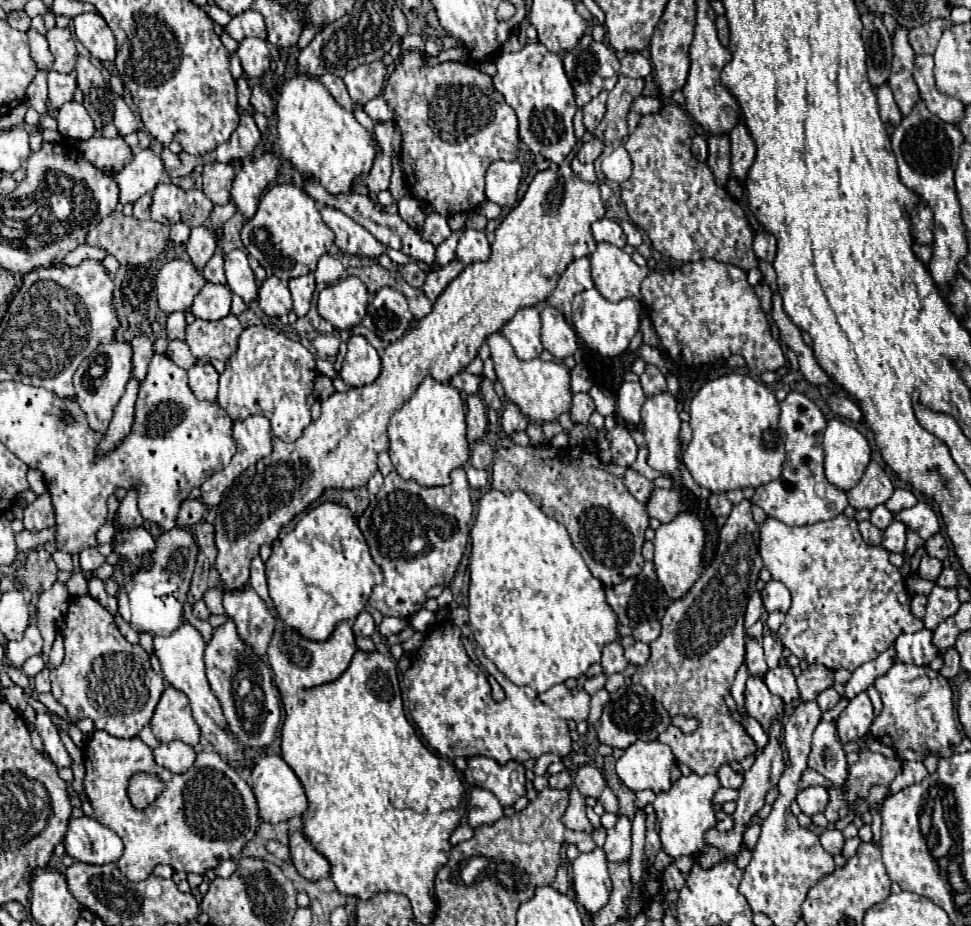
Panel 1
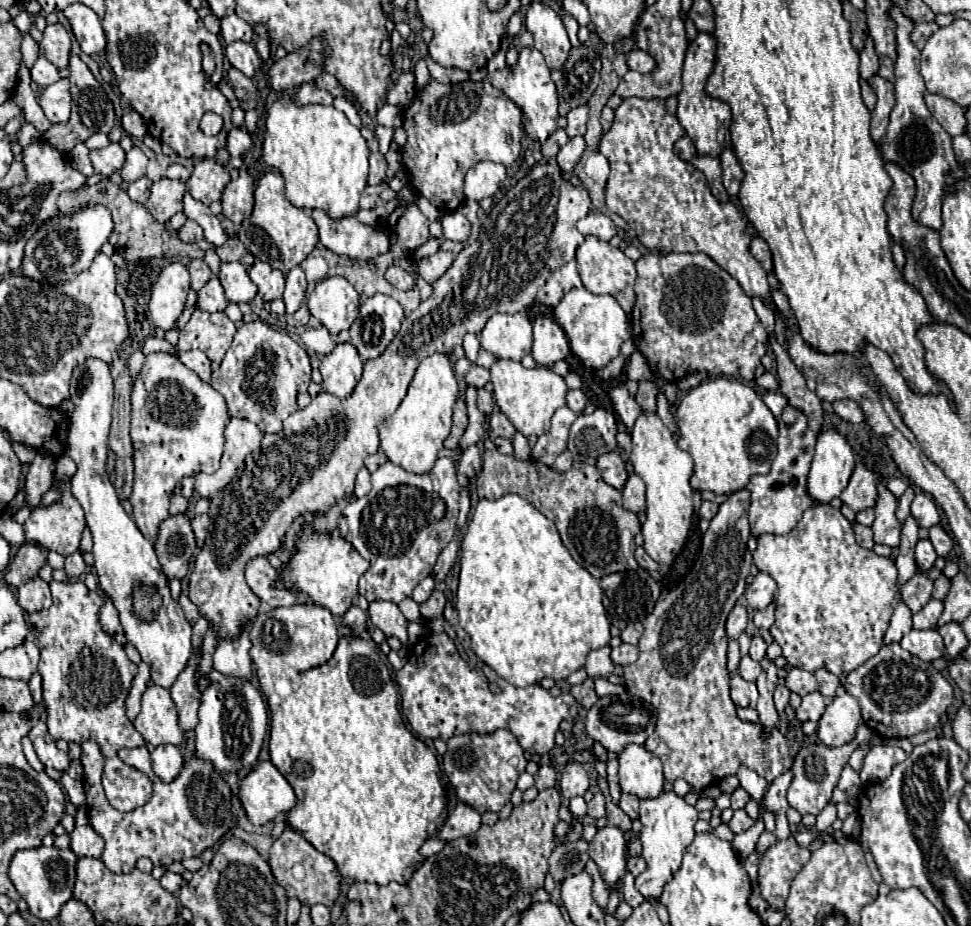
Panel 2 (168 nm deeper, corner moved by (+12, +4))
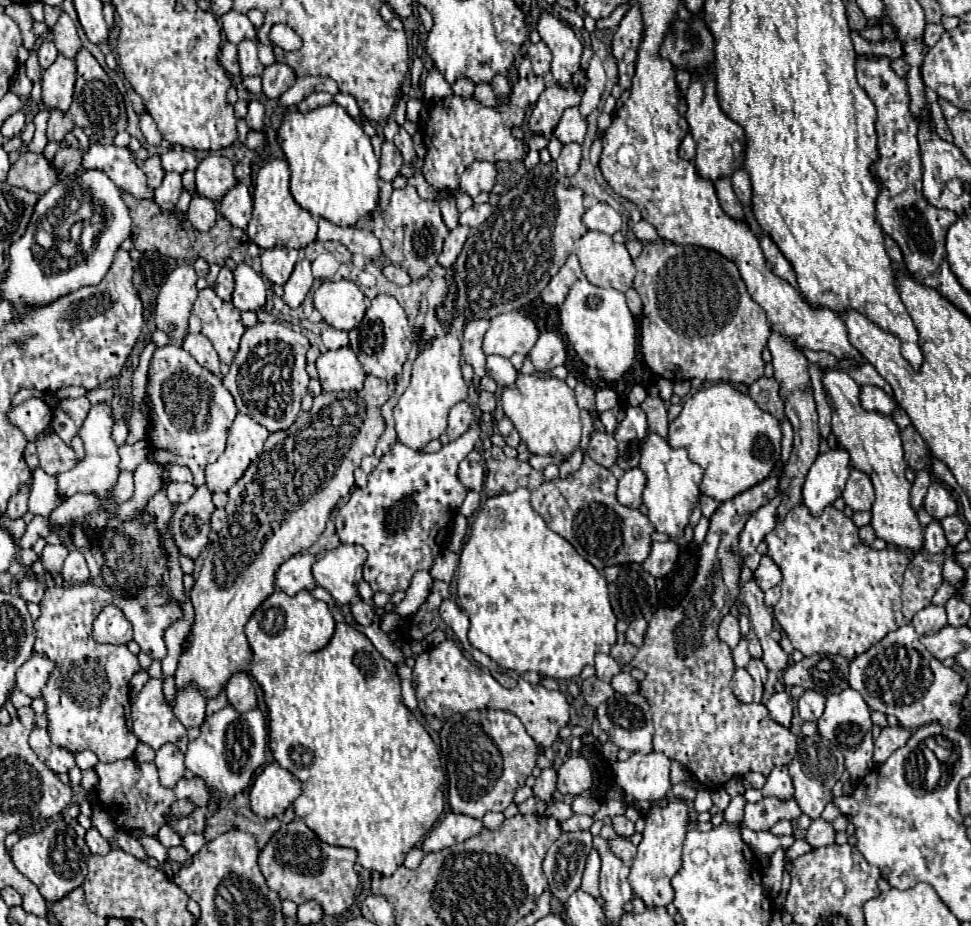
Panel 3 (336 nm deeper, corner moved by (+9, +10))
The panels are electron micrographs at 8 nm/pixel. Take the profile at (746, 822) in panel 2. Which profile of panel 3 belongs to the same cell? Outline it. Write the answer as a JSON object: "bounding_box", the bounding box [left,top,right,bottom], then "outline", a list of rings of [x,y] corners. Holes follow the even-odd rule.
{"bounding_box":[742,799,802,831],"outline":[[[762,799],[760,803],[746,803],[742,825],[752,831],[768,831],[778,821],[796,821],[802,815],[794,799]]]}

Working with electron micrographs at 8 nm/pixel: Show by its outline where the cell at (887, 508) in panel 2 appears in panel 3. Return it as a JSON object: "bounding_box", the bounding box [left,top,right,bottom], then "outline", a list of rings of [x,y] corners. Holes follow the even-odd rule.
{"bounding_box":[822,369,924,551],"outline":[[[838,369],[822,371],[822,385],[832,407],[832,433],[842,449],[850,455],[850,465],[854,469],[864,471],[874,485],[876,501],[872,505],[872,527],[876,537],[884,539],[890,545],[922,551],[924,531],[916,517],[916,511],[910,505],[910,487],[912,483],[906,479],[908,463],[904,459],[904,449],[900,441],[900,429],[890,415],[882,415],[876,411],[866,411],[860,405],[860,385],[846,373]]]}

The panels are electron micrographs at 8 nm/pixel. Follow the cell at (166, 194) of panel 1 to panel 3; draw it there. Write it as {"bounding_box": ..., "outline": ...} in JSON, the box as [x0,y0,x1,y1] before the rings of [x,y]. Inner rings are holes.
{"bounding_box":[154,173,184,211],"outline":[[[166,173],[162,185],[154,191],[154,201],[160,205],[160,209],[174,211],[182,191],[184,191],[184,187],[182,187],[180,173]]]}

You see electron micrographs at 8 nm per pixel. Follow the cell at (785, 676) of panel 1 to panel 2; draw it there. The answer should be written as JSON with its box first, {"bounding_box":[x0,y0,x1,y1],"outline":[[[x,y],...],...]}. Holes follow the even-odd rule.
{"bounding_box":[773,683,791,713],"outline":[[[779,683],[779,685],[775,687],[775,691],[773,691],[773,699],[775,699],[775,707],[777,707],[779,713],[787,707],[787,703],[789,703],[789,695],[791,695],[791,691],[789,691],[785,685]]]}

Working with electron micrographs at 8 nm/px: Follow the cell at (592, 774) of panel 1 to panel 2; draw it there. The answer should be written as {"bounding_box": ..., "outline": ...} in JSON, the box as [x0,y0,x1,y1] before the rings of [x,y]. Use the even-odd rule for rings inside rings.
{"bounding_box":[559,761,589,799],"outline":[[[569,761],[561,773],[559,779],[559,791],[565,799],[577,797],[577,795],[585,795],[585,791],[589,789],[589,775],[583,769],[581,763],[577,761]]]}

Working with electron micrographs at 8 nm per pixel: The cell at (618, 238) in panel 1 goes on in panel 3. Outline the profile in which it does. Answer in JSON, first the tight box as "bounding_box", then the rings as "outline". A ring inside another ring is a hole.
{"bounding_box":[582,203,622,235],"outline":[[[596,203],[590,209],[586,209],[582,217],[584,225],[592,231],[602,231],[606,235],[614,235],[622,227],[622,217],[616,209],[612,209],[606,203]]]}

